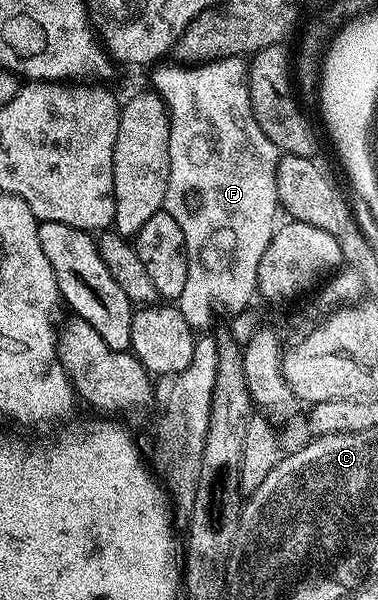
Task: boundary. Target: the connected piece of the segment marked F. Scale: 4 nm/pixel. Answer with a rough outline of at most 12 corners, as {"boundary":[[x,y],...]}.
{"boundary":[[243,55],[184,80],[164,208],[182,226],[193,330],[257,295],[281,151]]}

